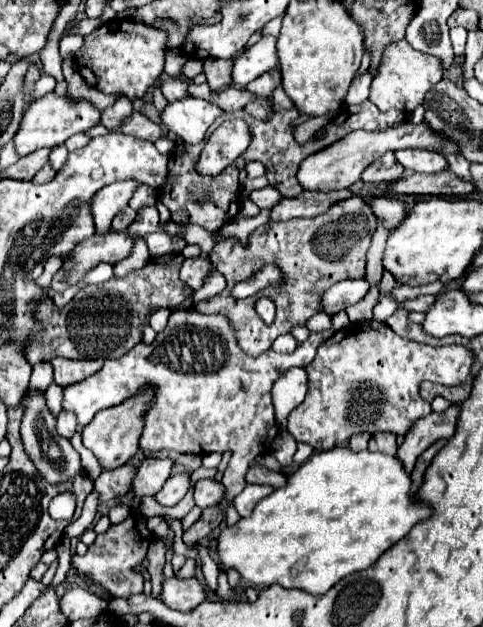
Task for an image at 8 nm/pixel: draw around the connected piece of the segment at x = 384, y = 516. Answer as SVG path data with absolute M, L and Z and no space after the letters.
M337 446L327 452L313 454L293 474L287 476L283 488L273 490L267 498L259 500L249 518L239 518L237 524L225 526L217 536L217 554L221 572L237 570L243 582L251 586L279 584L283 588L299 588L309 594L325 594L347 574L365 570L377 558L399 542L417 520L429 516L429 508L409 494L411 478L405 474L399 458L377 452L351 452Z

